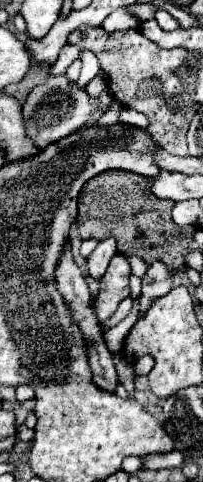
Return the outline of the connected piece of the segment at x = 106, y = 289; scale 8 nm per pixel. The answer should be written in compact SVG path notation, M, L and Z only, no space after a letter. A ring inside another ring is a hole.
M117 254L99 280L99 294L91 302L93 312L99 312L99 324L105 322L105 318L111 318L121 300L129 296L129 274L131 272L125 256Z

